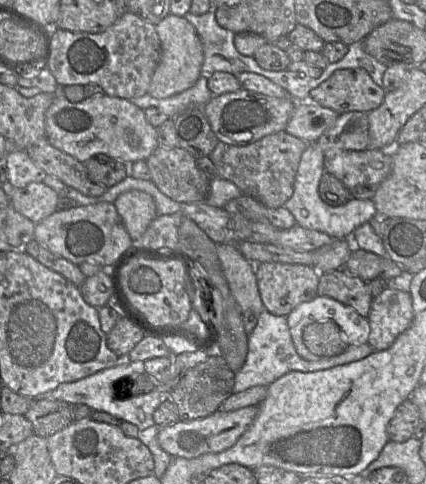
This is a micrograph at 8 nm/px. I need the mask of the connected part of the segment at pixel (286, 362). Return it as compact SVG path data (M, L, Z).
M266 309L258 314L258 322L248 335L248 352L244 365L235 373L233 393L244 391L253 386L269 386L271 383L292 371L313 372L329 369L337 365L361 360L371 353L369 344L351 345L336 356L323 357L320 360L307 360L301 357L294 346L286 316L275 315Z

